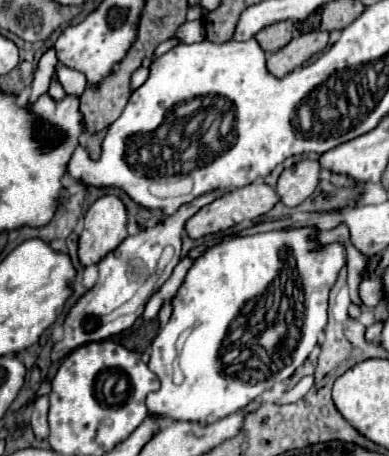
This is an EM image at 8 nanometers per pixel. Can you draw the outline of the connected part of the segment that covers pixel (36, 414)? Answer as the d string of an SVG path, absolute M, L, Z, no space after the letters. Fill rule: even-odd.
M39 396L35 406L33 406L33 414L31 414L31 428L35 432L35 436L39 440L49 436L49 422L47 422L47 410L49 410L49 398L47 396Z

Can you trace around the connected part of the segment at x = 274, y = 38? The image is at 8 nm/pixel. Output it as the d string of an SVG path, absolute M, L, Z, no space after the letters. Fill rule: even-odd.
M291 20L273 22L273 24L265 26L263 30L259 30L255 34L255 40L259 42L259 46L263 46L265 52L275 52L291 40L291 28L293 28Z

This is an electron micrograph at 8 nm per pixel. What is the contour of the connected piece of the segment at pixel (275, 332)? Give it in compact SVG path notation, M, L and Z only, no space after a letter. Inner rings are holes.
M299 228L241 236L221 242L193 260L179 292L171 300L173 312L167 326L151 342L147 366L157 374L161 388L145 398L149 416L211 424L239 412L261 392L291 378L293 372L303 366L327 324L329 290L345 264L345 250L341 244L327 244L315 250L315 242L309 238L313 230L315 228ZM299 278L305 294L303 316L299 316Z

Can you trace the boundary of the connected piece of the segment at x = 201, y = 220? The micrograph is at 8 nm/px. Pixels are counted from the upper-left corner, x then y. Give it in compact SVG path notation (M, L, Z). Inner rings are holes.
M265 182L247 184L247 186L243 186L243 188L237 188L237 190L233 190L233 192L223 194L221 198L217 198L217 200L213 200L211 204L203 206L197 214L193 214L193 216L187 220L185 230L187 230L187 234L189 234L191 238L195 238L195 240L197 240L197 238L203 238L203 236L209 236L209 234L217 234L217 232L221 232L221 230L227 230L227 228L239 224L241 220L253 220L253 218L257 218L257 216L261 216L261 214L267 214L277 202L279 202L279 196L277 196L277 192L275 192L269 184L265 184Z

